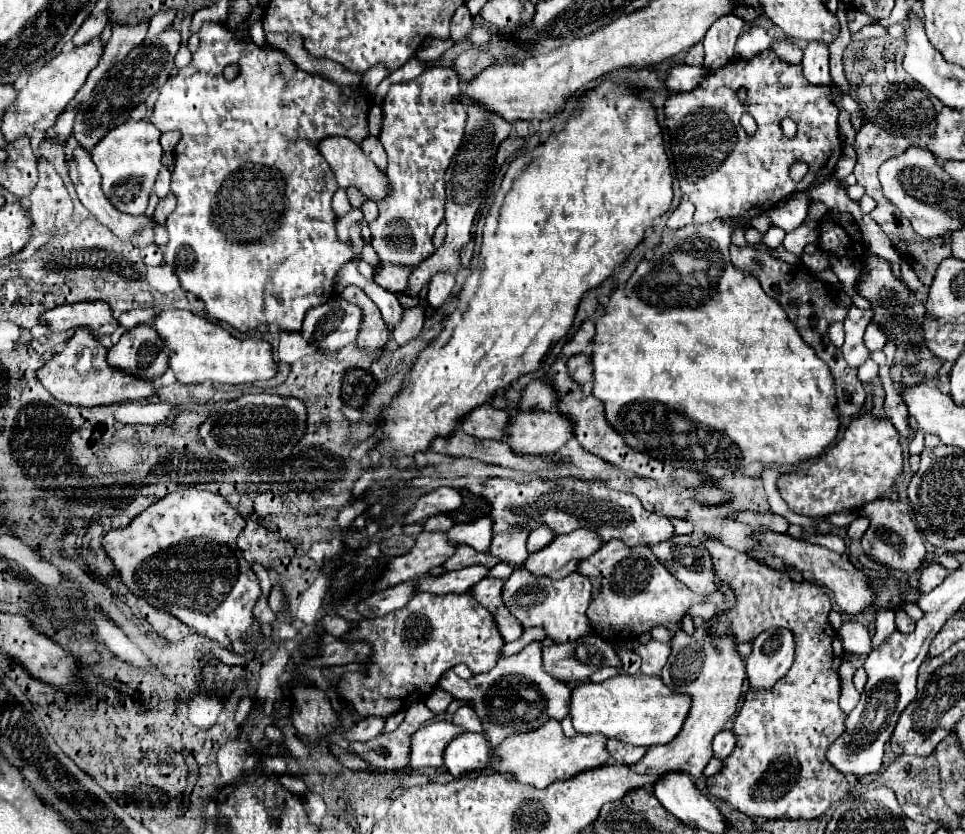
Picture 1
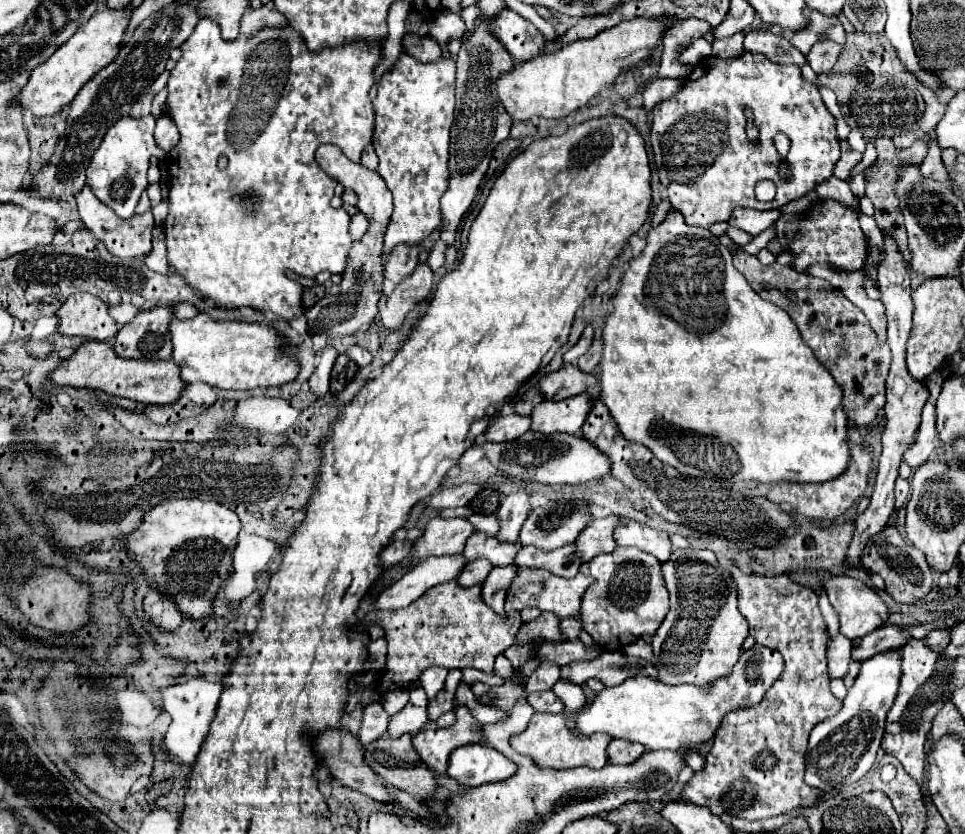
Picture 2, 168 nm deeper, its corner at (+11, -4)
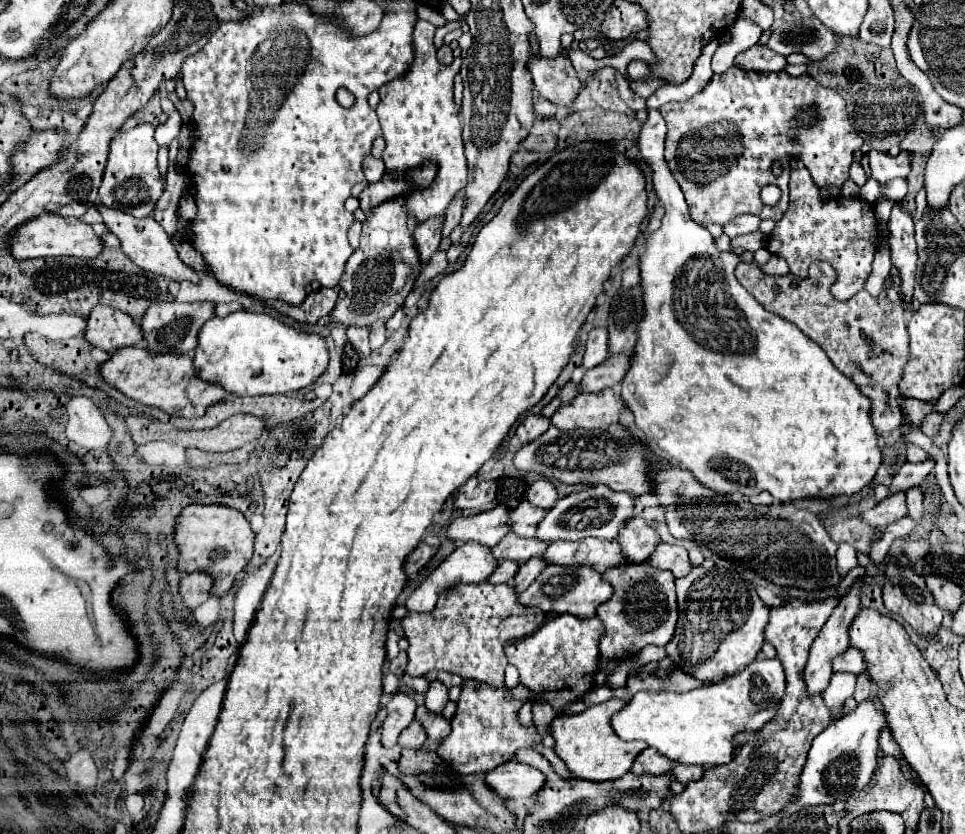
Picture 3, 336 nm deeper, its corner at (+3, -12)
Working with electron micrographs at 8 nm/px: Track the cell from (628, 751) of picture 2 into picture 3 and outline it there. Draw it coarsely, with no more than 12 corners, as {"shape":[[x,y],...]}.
{"shape":[[647,748],[633,764],[633,774],[661,776],[673,762]]}

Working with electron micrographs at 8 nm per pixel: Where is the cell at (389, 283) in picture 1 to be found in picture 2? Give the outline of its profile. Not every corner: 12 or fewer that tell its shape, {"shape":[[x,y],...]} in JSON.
{"shape":[[399,246],[385,262],[385,278],[397,284],[411,276],[419,250]]}

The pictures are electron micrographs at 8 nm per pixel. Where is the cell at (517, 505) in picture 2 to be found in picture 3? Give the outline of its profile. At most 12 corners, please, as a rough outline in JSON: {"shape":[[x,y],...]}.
{"shape":[[547,478],[535,480],[527,500],[541,508],[551,508],[557,488]]}

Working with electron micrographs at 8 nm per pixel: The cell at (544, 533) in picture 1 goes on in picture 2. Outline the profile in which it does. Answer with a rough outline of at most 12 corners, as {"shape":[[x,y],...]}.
{"shape":[[553,500],[527,516],[519,542],[555,550],[589,522],[587,502]]}

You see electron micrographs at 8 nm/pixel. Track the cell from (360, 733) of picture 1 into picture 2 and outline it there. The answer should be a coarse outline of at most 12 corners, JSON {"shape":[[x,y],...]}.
{"shape":[[379,702],[363,710],[357,732],[359,742],[381,738],[387,730],[389,714]]}

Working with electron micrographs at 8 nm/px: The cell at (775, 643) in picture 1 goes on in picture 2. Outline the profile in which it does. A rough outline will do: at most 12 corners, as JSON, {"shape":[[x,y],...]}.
{"shape":[[755,644],[711,690],[633,676],[579,710],[579,734],[695,748],[759,704],[783,656]]}

